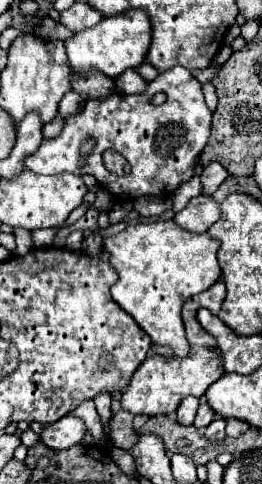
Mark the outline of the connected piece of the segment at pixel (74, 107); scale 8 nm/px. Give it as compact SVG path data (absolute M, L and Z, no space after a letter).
M73 91L73 97L63 97L63 99L61 99L61 103L59 103L59 115L61 115L63 119L67 119L67 115L69 115L71 111L81 111L83 103L85 103L85 101L81 99L81 95Z

